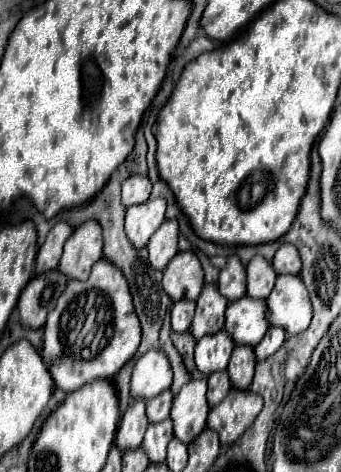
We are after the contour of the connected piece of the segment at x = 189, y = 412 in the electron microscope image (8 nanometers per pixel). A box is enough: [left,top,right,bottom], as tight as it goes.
[170,379,210,443]

